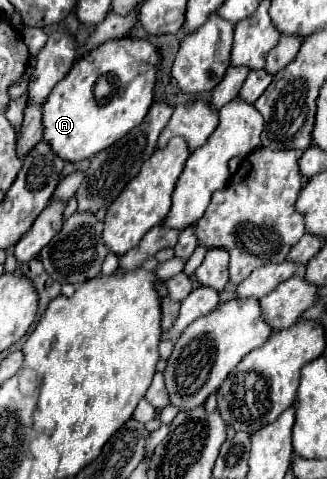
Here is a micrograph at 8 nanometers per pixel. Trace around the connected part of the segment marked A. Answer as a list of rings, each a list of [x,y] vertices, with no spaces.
[[[115,38],[79,58],[43,104],[43,140],[65,162],[81,162],[141,124],[151,102],[159,52],[147,40]]]

